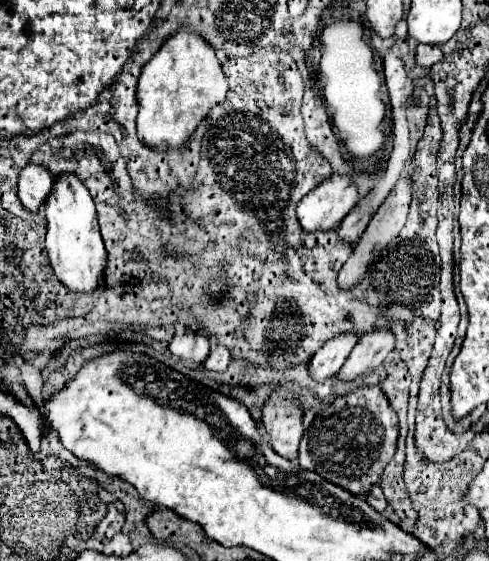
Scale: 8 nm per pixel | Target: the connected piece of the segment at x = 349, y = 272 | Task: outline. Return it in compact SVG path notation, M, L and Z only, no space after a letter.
M402 179L398 181L398 185L390 191L390 195L386 197L386 201L380 205L380 209L376 211L376 215L372 217L368 229L364 231L364 235L358 239L358 243L354 245L354 251L350 255L350 259L346 261L346 265L342 265L340 273L338 273L338 287L340 289L352 289L358 281L362 281L362 275L366 275L366 269L370 267L370 263L374 261L374 257L386 247L390 245L390 241L394 241L394 237L398 237L398 233L402 231L404 223L406 223L406 213L408 213L408 205L412 199L412 187L410 187L410 179Z

